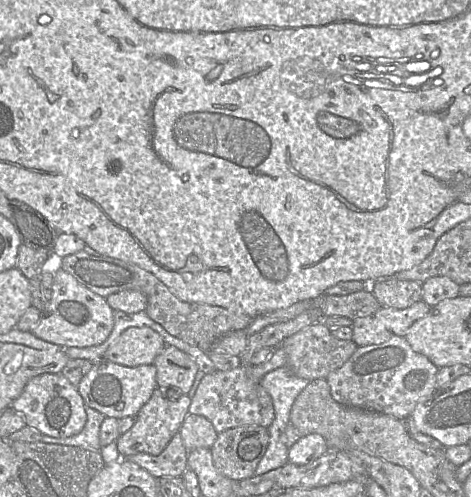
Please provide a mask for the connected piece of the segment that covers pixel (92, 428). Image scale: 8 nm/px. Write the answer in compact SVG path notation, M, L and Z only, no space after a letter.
M87 405L85 406L85 412L87 421L79 434L68 438L53 438L43 435L41 442L100 451L102 448L100 444L100 427L105 416Z

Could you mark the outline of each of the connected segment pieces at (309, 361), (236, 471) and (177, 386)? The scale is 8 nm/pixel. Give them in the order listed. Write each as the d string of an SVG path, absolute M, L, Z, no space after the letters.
M322 321L311 324L285 338L278 347L286 352L286 366L290 371L308 381L326 379L331 372L343 366L358 348L353 340L335 338Z
M245 425L218 433L210 450L214 466L222 475L242 481L255 475L268 444L268 428Z
M166 345L154 359L157 387L165 392L176 391L187 394L191 389L199 368L187 353L173 345Z

